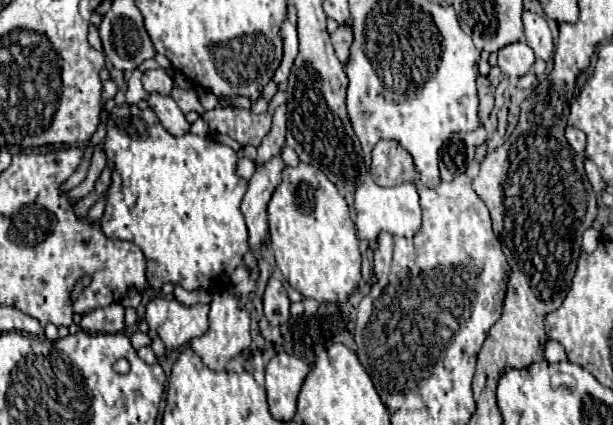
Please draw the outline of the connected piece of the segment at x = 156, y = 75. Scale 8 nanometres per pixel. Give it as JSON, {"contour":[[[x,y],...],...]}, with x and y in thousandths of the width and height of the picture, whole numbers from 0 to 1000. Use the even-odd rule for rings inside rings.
{"contour":[[[238,165],[232,174],[232,198],[238,216],[258,216],[258,221],[277,221],[281,212],[281,184],[271,174],[271,165]]]}

